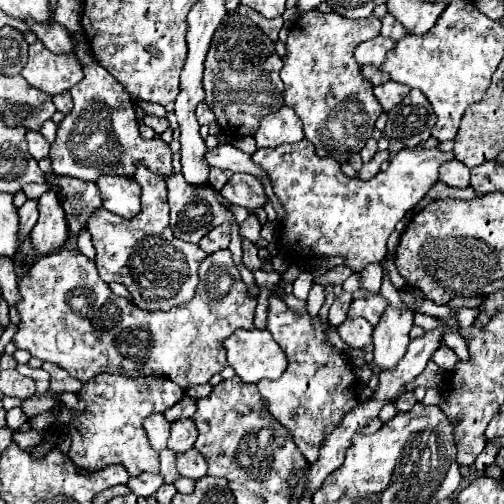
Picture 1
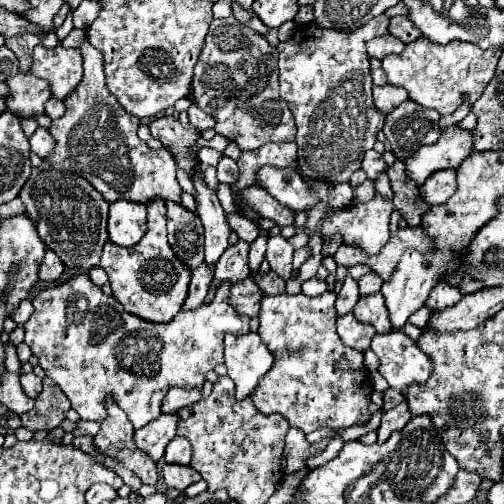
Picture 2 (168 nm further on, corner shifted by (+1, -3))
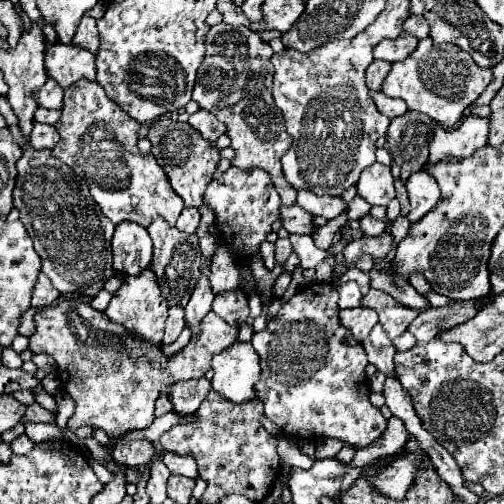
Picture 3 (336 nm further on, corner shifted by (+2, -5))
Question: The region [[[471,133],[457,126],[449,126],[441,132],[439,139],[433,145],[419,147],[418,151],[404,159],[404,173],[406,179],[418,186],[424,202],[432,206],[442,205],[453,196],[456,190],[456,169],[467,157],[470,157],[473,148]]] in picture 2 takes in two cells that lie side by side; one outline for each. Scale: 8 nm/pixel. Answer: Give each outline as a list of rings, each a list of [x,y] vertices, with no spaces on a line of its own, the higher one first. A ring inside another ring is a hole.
[[[449,126],[433,145],[419,147],[418,151],[404,159],[406,179],[421,187],[435,171],[458,169],[471,156],[472,144],[473,137],[469,130]]]
[[[456,170],[435,171],[418,189],[424,202],[432,206],[442,205],[456,190]]]

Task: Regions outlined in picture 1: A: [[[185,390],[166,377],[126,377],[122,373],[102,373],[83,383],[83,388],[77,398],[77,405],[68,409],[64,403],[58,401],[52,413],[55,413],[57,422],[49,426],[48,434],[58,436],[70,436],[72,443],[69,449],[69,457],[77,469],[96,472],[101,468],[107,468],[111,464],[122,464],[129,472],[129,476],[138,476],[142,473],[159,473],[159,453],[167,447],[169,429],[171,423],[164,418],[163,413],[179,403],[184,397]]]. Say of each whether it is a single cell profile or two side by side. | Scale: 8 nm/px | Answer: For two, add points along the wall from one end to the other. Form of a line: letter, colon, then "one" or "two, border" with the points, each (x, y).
A: two, border (162, 413), (153, 411), (141, 422), (149, 443), (159, 452)

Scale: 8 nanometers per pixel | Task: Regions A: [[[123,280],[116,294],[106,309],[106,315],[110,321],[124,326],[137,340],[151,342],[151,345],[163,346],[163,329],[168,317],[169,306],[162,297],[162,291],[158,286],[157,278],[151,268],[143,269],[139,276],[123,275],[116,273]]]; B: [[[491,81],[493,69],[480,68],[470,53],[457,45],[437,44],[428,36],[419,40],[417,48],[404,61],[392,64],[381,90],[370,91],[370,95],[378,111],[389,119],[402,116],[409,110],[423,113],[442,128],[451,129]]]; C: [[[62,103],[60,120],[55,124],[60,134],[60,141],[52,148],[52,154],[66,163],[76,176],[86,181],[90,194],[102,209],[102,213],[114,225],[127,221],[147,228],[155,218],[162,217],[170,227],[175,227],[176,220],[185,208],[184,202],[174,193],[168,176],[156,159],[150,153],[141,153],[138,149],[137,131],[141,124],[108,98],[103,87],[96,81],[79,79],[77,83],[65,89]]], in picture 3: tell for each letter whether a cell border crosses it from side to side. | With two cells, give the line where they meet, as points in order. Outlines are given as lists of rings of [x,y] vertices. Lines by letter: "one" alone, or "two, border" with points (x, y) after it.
A: one
B: two, border (380, 92), (390, 97), (401, 98), (409, 109)
C: one

